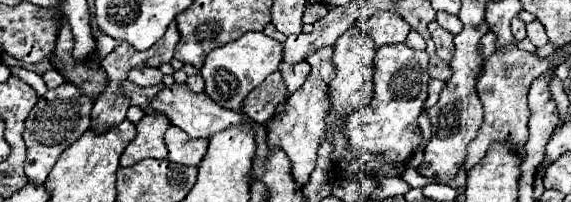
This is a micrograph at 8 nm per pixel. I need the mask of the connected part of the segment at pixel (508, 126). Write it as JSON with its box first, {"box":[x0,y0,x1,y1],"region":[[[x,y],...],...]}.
{"box":[465,44,549,170],"region":[[[515,44],[503,46],[497,52],[493,52],[491,56],[487,56],[487,60],[483,64],[483,74],[477,82],[477,92],[483,102],[485,116],[483,116],[483,124],[481,124],[475,140],[471,140],[471,144],[467,144],[465,170],[471,170],[473,164],[485,156],[491,142],[505,140],[505,142],[513,144],[519,152],[523,150],[523,146],[527,142],[527,122],[531,116],[529,106],[527,106],[527,92],[529,92],[533,78],[547,72],[547,68],[549,68],[549,58],[539,60],[533,54],[519,50]]]}

